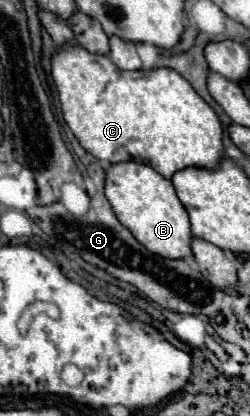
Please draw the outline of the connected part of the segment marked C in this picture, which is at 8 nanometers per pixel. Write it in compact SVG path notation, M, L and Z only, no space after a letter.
M64 43L50 59L52 79L58 89L62 117L70 131L76 135L80 145L104 163L118 163L128 159L140 159L142 163L154 167L162 177L170 179L176 171L194 165L194 167L216 167L222 157L222 125L212 107L188 85L180 73L168 67L122 71L100 53L88 53L80 45Z

